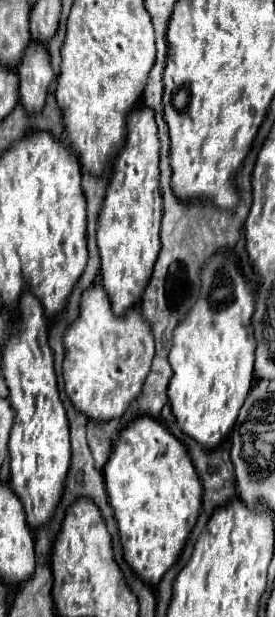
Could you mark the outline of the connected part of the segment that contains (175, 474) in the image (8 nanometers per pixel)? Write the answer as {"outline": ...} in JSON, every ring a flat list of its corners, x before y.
{"outline":[[142,415,128,423,114,441,108,463,104,465,104,483,108,489,108,499,118,521,120,541,126,563,138,573,138,577,150,585,158,585,162,575,178,559,192,527,196,525,200,505,202,505,202,483,192,465,192,459,184,445,156,419]]}

